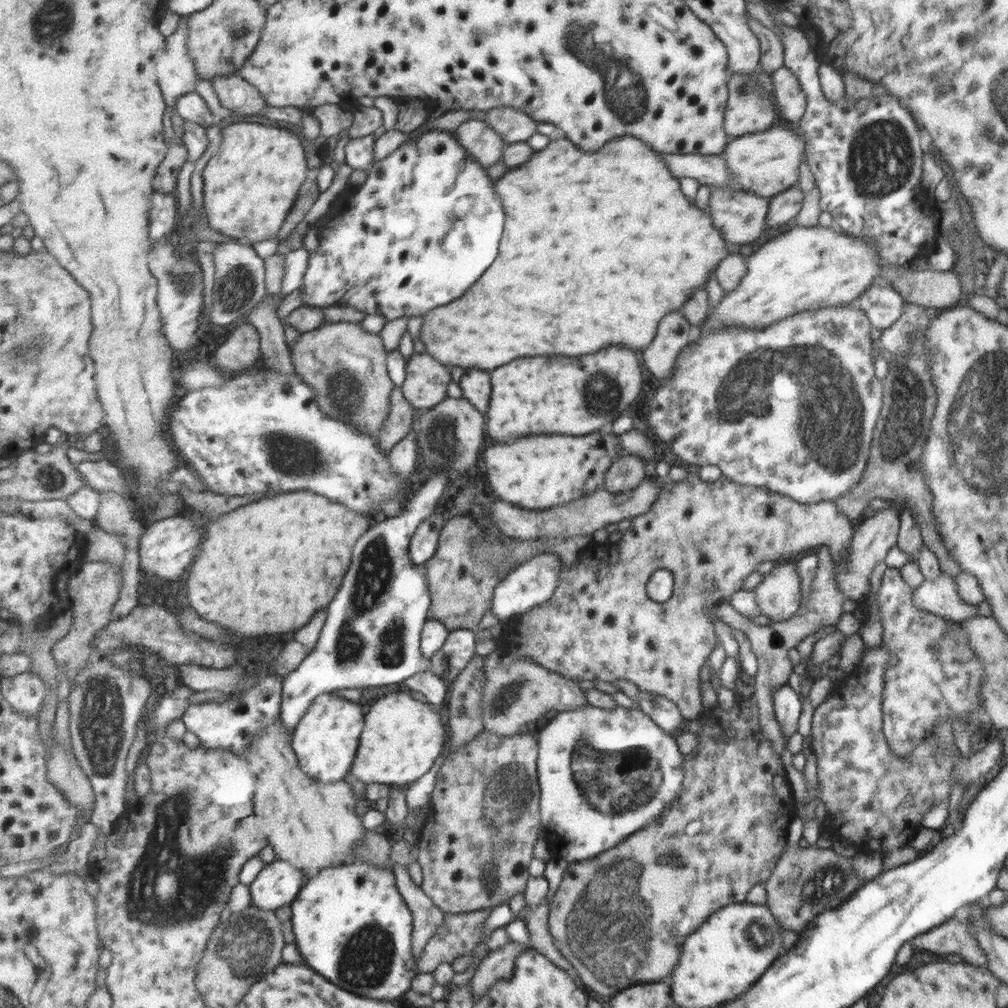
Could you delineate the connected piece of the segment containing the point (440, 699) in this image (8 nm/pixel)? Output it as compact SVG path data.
M428 669L425 672L415 674L414 677L404 681L409 690L415 691L417 696L426 698L430 704L438 707L445 707L449 698L451 684L441 678L435 671Z

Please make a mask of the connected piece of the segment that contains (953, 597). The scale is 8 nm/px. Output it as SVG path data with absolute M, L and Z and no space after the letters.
M939 572L935 580L924 580L914 589L912 603L922 611L959 623L977 613L977 606L962 601L953 576Z

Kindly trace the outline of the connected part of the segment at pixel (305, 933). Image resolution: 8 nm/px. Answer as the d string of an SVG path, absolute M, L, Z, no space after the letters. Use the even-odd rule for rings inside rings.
M353 862L348 865L323 869L317 876L310 878L307 884L302 887L302 892L292 902L291 927L295 934L295 942L301 951L304 963L313 968L324 978L329 978L331 983L343 986L343 990L351 990L351 993L361 997L373 998L376 1000L398 1000L404 997L407 990L412 990L412 983L418 976L418 963L414 955L414 915L411 906L406 903L402 892L399 890L398 880L394 871L395 864L388 867L380 867L365 862Z

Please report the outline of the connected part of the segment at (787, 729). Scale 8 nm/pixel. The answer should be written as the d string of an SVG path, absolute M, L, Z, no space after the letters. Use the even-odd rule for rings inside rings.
M787 684L772 690L774 715L782 736L787 738L797 730L797 716L801 710L799 696Z

